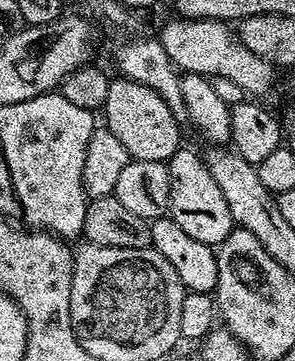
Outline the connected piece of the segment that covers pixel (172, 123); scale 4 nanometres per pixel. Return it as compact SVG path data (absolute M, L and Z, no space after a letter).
M114 77L107 88L107 100L103 107L104 125L127 148L130 159L155 160L168 163L175 151L182 149L181 125L179 119L167 108L167 100L151 88L133 82L129 78Z

